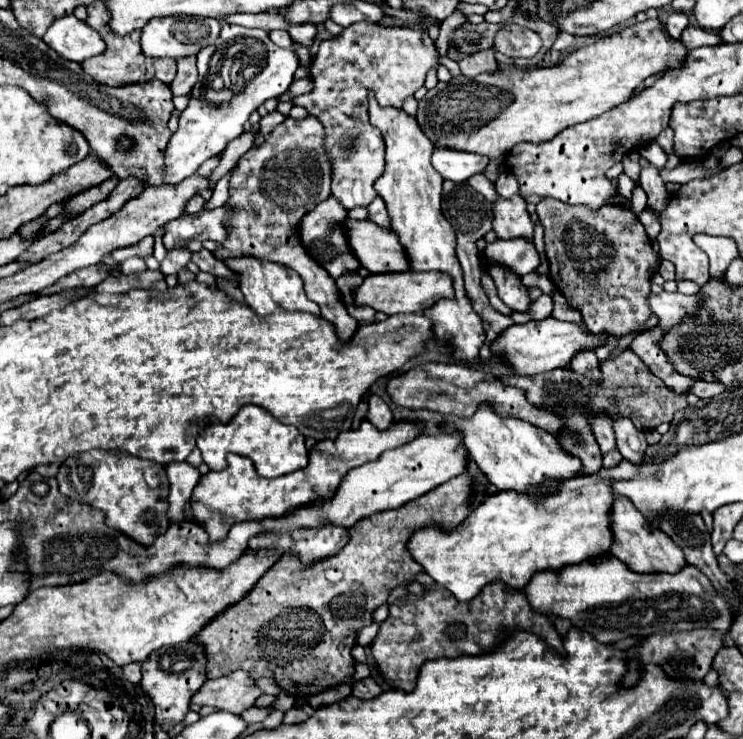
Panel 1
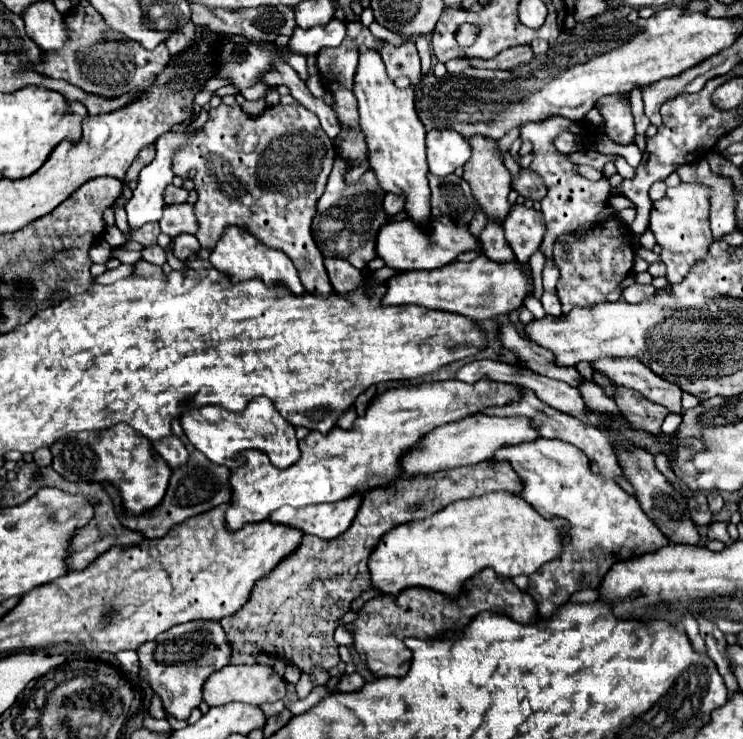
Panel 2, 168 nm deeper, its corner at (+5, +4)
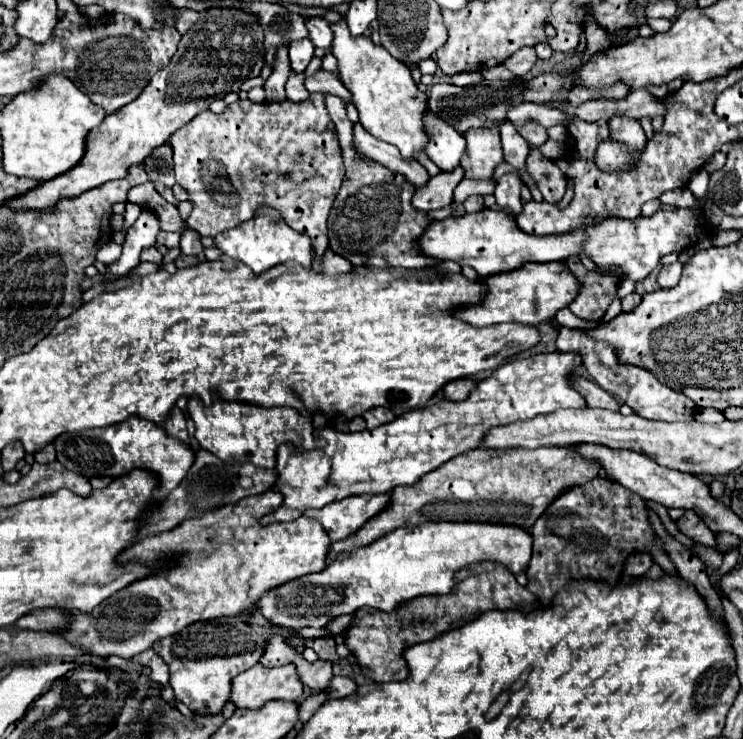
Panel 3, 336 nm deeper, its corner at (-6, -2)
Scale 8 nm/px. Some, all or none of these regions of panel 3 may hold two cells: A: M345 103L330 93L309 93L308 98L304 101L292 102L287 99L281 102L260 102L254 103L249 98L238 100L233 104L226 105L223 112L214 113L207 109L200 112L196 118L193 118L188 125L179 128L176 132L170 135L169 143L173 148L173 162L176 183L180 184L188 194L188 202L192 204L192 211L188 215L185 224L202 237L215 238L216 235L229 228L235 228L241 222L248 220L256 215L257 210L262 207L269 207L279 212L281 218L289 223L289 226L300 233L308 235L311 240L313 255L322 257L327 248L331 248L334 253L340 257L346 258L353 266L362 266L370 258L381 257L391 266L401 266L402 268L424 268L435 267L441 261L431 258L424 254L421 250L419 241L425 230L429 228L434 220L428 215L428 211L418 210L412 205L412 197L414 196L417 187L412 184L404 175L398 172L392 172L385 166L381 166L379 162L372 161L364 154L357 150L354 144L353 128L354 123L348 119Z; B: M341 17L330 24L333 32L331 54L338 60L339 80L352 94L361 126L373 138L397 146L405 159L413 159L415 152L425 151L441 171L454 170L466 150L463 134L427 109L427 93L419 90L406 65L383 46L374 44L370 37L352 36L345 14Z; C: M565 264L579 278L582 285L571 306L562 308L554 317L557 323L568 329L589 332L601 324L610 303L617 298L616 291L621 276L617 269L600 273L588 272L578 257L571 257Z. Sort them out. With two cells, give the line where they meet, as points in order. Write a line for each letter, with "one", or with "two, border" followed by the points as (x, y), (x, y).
A: two, border (325, 93), (324, 103), (335, 128), (344, 166), (340, 187), (327, 216), (329, 246)
B: two, border (427, 109), (421, 118), (423, 132), (427, 139), (424, 147), (425, 150)
C: two, border (569, 307), (574, 314), (582, 319), (597, 319), (600, 321)

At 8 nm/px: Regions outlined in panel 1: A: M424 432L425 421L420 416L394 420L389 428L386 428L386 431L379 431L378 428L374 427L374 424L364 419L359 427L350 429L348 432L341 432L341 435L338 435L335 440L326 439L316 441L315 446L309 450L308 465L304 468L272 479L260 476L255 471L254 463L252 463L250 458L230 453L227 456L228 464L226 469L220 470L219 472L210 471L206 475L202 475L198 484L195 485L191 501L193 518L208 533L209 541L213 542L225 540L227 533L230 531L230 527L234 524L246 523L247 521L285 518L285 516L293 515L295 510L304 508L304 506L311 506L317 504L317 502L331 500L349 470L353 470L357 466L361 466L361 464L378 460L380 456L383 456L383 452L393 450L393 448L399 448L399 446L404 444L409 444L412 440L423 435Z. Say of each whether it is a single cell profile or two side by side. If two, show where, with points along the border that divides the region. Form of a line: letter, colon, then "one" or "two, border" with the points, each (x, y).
A: one

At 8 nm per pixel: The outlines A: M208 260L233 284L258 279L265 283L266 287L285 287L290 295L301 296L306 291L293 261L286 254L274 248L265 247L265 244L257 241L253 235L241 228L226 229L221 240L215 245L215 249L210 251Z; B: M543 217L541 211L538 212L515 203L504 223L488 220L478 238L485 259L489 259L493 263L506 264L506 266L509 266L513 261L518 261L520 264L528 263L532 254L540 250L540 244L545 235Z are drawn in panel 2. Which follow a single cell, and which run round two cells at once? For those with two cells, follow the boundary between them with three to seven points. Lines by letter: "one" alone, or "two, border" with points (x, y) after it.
A: one
B: two, border (502, 223), (501, 231), (504, 239), (511, 248), (516, 260)

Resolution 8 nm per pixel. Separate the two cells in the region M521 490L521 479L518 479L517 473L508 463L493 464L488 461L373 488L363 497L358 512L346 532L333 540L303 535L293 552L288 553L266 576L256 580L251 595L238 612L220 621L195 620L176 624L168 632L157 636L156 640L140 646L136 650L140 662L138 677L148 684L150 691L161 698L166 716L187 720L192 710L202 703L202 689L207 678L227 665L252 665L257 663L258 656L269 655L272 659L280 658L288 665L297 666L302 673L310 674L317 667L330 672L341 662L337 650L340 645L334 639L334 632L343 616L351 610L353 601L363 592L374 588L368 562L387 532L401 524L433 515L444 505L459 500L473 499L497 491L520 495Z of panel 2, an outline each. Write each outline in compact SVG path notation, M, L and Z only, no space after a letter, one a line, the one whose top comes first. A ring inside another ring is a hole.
M488 461L373 488L363 497L358 512L346 532L333 540L303 535L301 542L293 552L288 553L266 576L256 580L245 605L235 614L220 620L230 646L229 665L252 665L257 663L258 656L269 655L272 659L280 658L288 665L297 666L302 673L310 674L317 667L330 672L341 662L337 650L340 645L334 639L334 632L339 627L343 616L351 610L353 601L363 592L374 588L368 562L376 546L381 542L381 538L386 536L387 532L391 532L393 528L401 524L433 515L444 505L459 500L473 499L497 491L520 495L521 490L521 479L518 479L517 473L510 468L508 463L493 464Z
M195 620L172 626L168 632L157 636L156 640L145 642L136 652L140 662L138 677L148 684L150 691L161 698L166 716L187 720L192 710L202 703L202 689L207 678L216 670L229 665L230 646L220 621Z

